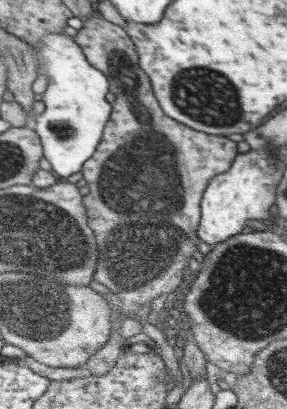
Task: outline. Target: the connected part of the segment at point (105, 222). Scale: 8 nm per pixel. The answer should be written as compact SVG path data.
M99 19L87 20L74 39L84 49L89 62L108 76L111 91L116 97L104 140L96 154L85 163L83 183L90 192L84 196L84 204L101 248L97 281L119 296L123 302L123 310L134 317L137 310L143 308L143 304L157 296L173 294L175 289L189 279L189 260L199 251L201 244L197 230L201 223L199 206L204 191L213 179L232 168L233 161L239 154L237 142L181 124L161 108L148 74L140 65L136 44L122 26Z

